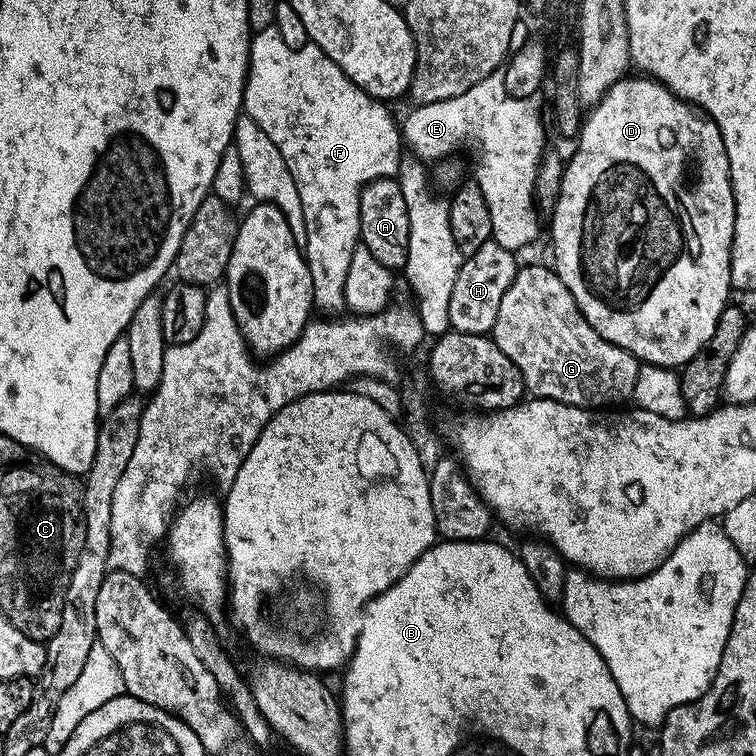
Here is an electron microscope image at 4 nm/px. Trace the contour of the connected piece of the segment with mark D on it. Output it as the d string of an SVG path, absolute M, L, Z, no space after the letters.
M632 74L620 80L614 86L610 86L608 93L583 117L580 134L575 144L576 153L570 158L567 157L560 193L556 199L556 205L550 210L550 216L552 216L552 256L556 259L554 270L560 275L562 282L566 282L566 290L570 290L570 294L574 294L574 302L578 302L578 310L582 310L586 322L590 322L590 326L594 326L594 330L598 330L598 334L602 334L602 338L606 338L606 342L626 350L631 356L645 364L660 364L662 367L670 369L683 366L688 363L690 358L694 358L694 354L698 354L698 350L702 350L702 346L706 346L706 342L710 342L710 338L714 334L714 326L718 326L718 318L722 314L722 310L728 307L730 303L728 292L733 291L732 279L730 278L730 258L732 257L732 243L734 242L736 203L734 202L734 190L730 182L730 162L726 158L722 134L718 130L718 126L712 121L711 116L701 112L699 108L689 104L687 100L681 100L679 96L675 96L664 84L660 84L657 80L643 74Z

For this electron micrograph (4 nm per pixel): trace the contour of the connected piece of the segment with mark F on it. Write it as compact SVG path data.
M274 26L253 35L248 51L243 111L274 142L290 168L305 219L302 251L312 279L312 307L328 318L339 317L346 308L346 272L351 254L360 244L360 189L375 180L395 177L400 170L402 128L388 108L391 107L385 101L376 100L354 86L354 82L342 74L342 70L317 44L309 42L298 50L290 50Z

